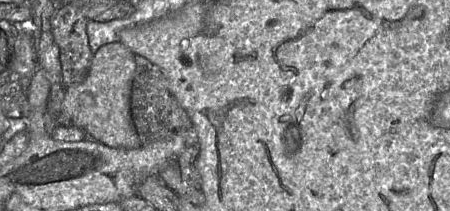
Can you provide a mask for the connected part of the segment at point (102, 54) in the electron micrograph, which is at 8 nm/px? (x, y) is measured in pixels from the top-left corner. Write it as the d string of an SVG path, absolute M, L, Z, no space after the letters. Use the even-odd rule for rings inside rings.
M117 41L101 46L93 55L85 80L65 88L58 125L83 129L88 138L113 148L135 149L141 141L132 120L130 99L136 69L135 54Z

